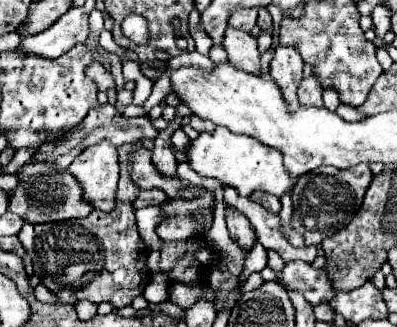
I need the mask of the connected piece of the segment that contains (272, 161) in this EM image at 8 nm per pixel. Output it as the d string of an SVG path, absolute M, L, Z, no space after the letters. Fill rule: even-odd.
M217 126L211 134L201 132L199 138L191 142L187 162L199 176L215 178L223 186L235 188L239 196L251 196L255 190L281 196L293 186L293 178L289 178L289 172L285 172L279 150L269 148L251 136L233 134L221 126Z

